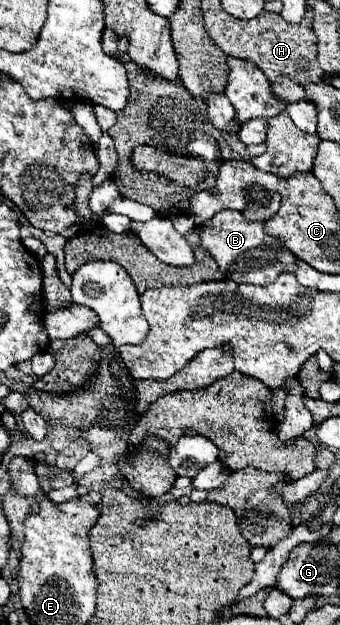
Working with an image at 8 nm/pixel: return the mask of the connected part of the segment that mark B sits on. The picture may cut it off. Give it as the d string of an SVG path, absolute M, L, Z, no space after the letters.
M221 210L209 222L199 228L201 246L215 258L219 270L225 278L233 282L247 282L257 286L269 286L277 280L281 272L295 272L297 258L295 254L275 236L269 236L263 230L265 222L251 222L241 212L235 210Z

